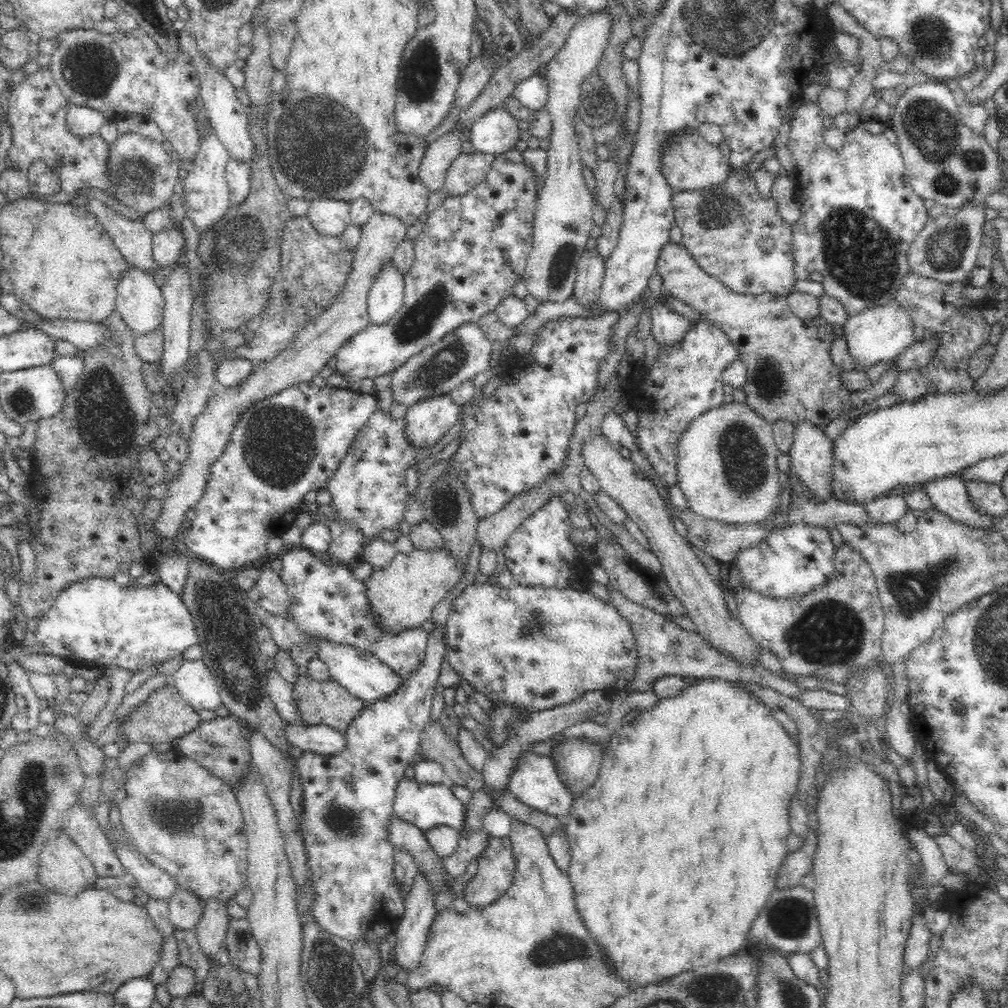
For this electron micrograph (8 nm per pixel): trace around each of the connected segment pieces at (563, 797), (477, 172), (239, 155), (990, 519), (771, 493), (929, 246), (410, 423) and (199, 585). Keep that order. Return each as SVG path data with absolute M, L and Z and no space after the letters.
M536 753L522 754L516 760L510 780L506 782L506 790L528 807L540 809L540 812L557 816L559 819L563 819L570 812L573 803L570 791L566 789L566 785L560 783L560 779L556 775L552 759Z
M468 150L460 154L448 167L444 187L449 194L464 196L478 186L488 174L495 155Z
M185 29L179 32L180 49L186 52L189 60L194 64L196 77L198 77L199 98L202 99L202 105L209 119L209 127L214 130L215 135L220 139L224 148L228 151L229 158L243 160L250 165L254 147L250 139L249 129L247 128L247 115L249 114L248 106L242 105L236 97L236 89L230 83L230 80L224 75L220 68L214 67L208 61L208 57L198 49L196 39Z
M957 476L929 480L920 490L929 497L932 508L972 528L992 527L995 518L1000 518L978 513L969 500L965 482Z
M731 400L696 416L682 432L676 453L676 484L686 498L690 512L705 520L730 525L765 523L778 512L783 486L777 466L777 446L773 428L771 423L758 416L746 402Z
M984 203L966 204L954 217L947 218L943 214L927 220L910 245L907 254L909 272L944 284L966 283L970 271L976 267L978 248L982 245L985 207Z
M449 394L424 398L405 413L407 439L416 448L426 448L438 442L459 420L460 406Z
M190 562L182 600L194 621L198 644L204 650L203 661L210 666L220 685L222 704L231 716L259 728L270 744L287 753L291 746L284 737L284 719L266 690L265 656L260 651L256 624L246 608L249 600L244 592L234 585L230 574L214 565Z

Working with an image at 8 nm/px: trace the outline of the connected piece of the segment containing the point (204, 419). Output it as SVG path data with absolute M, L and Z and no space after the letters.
M375 210L361 226L361 239L353 250L356 260L352 264L344 290L337 296L335 303L313 323L306 323L303 329L298 331L297 341L289 349L280 351L276 358L262 362L259 367L255 364L247 379L227 390L218 388L207 400L206 408L192 421L192 432L187 440L188 464L180 466L180 472L174 480L171 477L167 478L168 496L162 499L164 510L153 523L160 536L175 539L179 529L184 528L187 523L184 514L188 508L194 508L204 495L209 469L213 461L221 456L220 452L224 452L224 444L232 434L232 424L236 424L240 414L248 410L248 406L252 406L256 400L262 400L264 396L279 393L288 386L308 382L316 374L325 373L326 362L336 354L336 350L371 323L367 311L367 296L372 278L393 258L397 244L400 244L406 236L407 226L399 218Z

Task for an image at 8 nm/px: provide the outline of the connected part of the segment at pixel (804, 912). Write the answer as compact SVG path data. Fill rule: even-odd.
M801 885L785 889L776 887L752 923L747 947L750 945L755 947L760 942L760 945L768 945L784 954L788 952L809 954L821 945L817 916L813 891L804 889Z

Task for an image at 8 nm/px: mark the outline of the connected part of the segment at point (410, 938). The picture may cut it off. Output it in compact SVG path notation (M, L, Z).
M418 870L414 882L405 896L405 911L400 926L396 931L396 946L392 947L392 962L406 971L414 971L420 965L420 959L427 946L427 935L435 916L434 890L427 876Z

